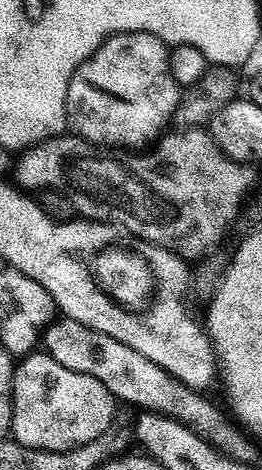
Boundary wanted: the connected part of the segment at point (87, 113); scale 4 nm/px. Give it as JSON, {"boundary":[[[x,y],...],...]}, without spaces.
{"boundary":[[[130,30],[107,38],[76,69],[68,85],[64,108],[71,133],[100,148],[144,148],[155,143],[165,133],[164,125],[173,121],[180,102],[181,91],[170,72],[169,49],[168,43],[145,30]]]}

